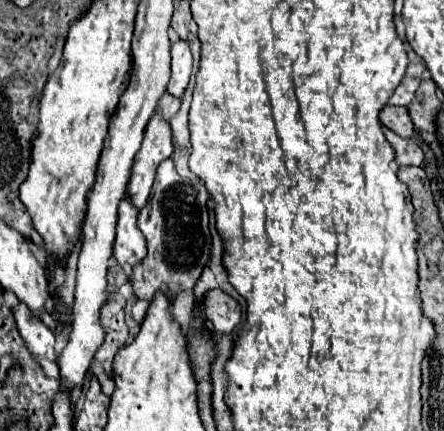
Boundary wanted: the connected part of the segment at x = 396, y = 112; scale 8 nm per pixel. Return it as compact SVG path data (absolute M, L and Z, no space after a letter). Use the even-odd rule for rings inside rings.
M387 104L387 106L381 110L379 120L381 120L387 128L391 128L395 134L399 134L399 136L409 138L409 136L415 134L415 132L413 132L411 116L409 116L409 112L407 112L405 106L391 106L391 104Z

